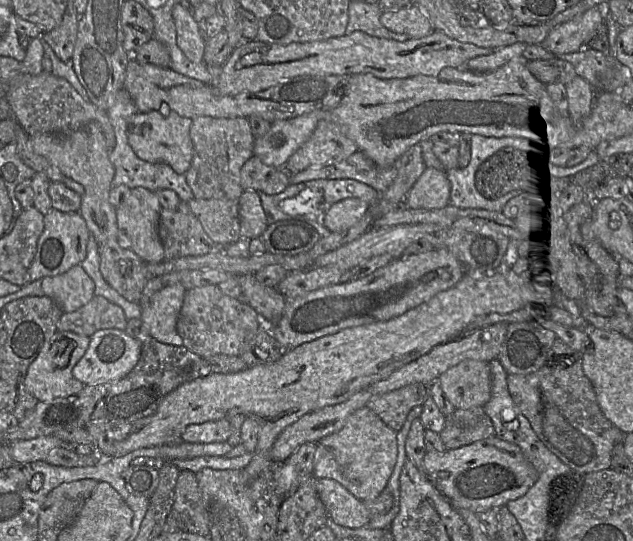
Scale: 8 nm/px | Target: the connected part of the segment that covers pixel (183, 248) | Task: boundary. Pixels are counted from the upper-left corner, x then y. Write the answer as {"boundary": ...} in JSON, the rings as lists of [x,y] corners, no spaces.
{"boundary":[[[185,201],[175,210],[162,208],[158,234],[168,260],[206,255],[218,247]]]}

